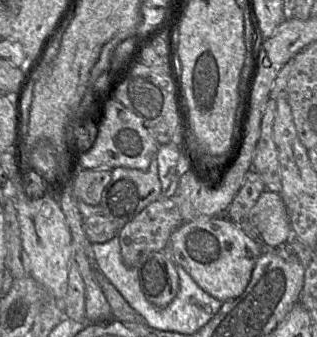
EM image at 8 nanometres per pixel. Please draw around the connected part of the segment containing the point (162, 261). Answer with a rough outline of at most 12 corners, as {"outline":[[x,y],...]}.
{"outline":[[163,251],[143,256],[138,277],[146,300],[167,307],[179,290]]}

